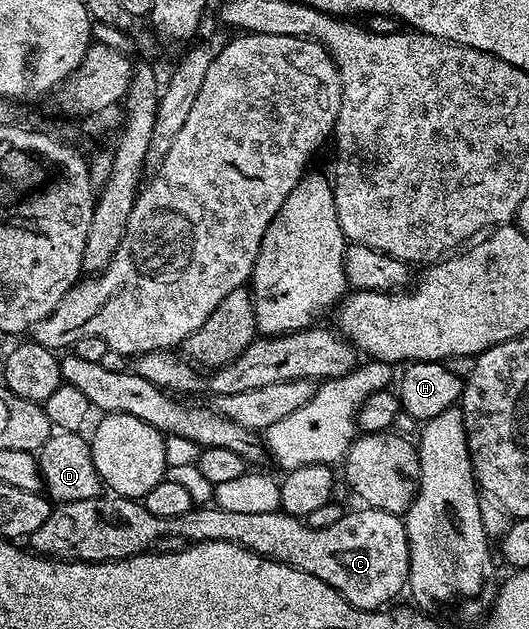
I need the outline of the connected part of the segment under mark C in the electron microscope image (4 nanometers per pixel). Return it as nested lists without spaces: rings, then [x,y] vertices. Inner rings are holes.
[[[102,496],[62,502],[50,509],[47,520],[35,528],[27,542],[42,556],[75,562],[107,562],[144,554],[156,547],[153,545],[157,538],[168,534],[182,538],[185,544],[211,540],[234,542],[264,558],[288,562],[296,570],[323,580],[323,584],[335,588],[342,603],[362,612],[377,612],[388,607],[388,602],[401,589],[406,589],[410,570],[409,541],[404,521],[391,512],[372,508],[349,510],[335,524],[316,530],[281,510],[250,516],[247,512],[223,512],[216,504],[208,505],[202,510],[194,508],[183,512],[183,516],[160,518],[151,516],[140,501],[132,498]]]

